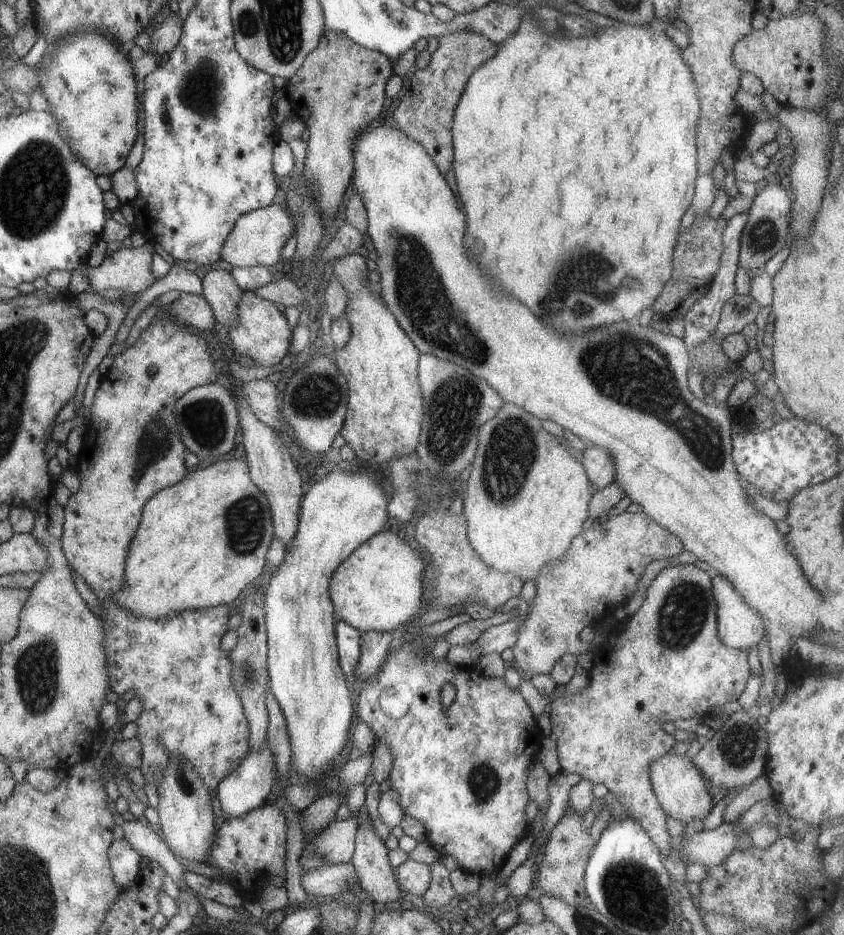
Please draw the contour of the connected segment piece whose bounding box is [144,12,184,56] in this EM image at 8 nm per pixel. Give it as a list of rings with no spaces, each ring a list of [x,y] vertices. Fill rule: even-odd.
[[[170,12],[168,16],[158,22],[157,26],[151,26],[151,42],[144,52],[149,52],[149,56],[169,54],[177,46],[183,23],[184,20],[179,18],[179,12]]]

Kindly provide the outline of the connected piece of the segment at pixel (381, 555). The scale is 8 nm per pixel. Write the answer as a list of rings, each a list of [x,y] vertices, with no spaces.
[[[380,531],[357,546],[333,570],[328,594],[335,620],[345,622],[360,633],[389,632],[402,628],[423,613],[421,608],[423,560],[405,540],[393,532]]]

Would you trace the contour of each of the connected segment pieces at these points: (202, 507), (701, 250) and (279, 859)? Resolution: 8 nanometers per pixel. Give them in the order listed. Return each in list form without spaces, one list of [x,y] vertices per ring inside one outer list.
[[[245,457],[187,470],[179,482],[153,494],[142,510],[137,530],[127,546],[125,582],[113,594],[113,600],[125,610],[145,618],[173,618],[185,610],[231,604],[261,574],[274,531],[269,502],[251,482]]]
[[[703,213],[690,226],[680,230],[672,252],[671,278],[665,282],[663,290],[651,304],[651,310],[654,314],[659,314],[659,319],[671,321],[682,318],[691,306],[709,290],[720,263],[723,250],[721,235],[726,222],[720,215],[713,219],[707,213]]]
[[[267,801],[247,814],[225,818],[215,831],[207,862],[225,874],[218,880],[236,888],[235,892],[241,896],[243,903],[251,902],[273,876],[284,875],[285,846],[285,816],[277,804]]]

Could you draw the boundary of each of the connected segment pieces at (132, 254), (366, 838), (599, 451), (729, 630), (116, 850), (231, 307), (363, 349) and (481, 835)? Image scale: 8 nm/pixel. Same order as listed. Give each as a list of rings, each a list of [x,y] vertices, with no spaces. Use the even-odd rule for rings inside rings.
[[[145,241],[137,248],[120,248],[105,255],[99,266],[87,268],[87,293],[123,290],[127,295],[146,290],[153,283],[149,264],[155,254],[153,244]]]
[[[368,814],[368,823],[364,825],[357,824],[357,828],[355,828],[354,852],[350,860],[356,878],[359,880],[358,889],[362,897],[371,902],[383,902],[384,905],[397,905],[401,897],[401,891],[391,871],[387,852],[388,850],[385,847],[384,841],[379,840],[379,838],[375,836],[373,820],[370,819]]]
[[[586,445],[582,453],[582,466],[590,482],[591,491],[595,494],[597,490],[614,481],[615,468],[611,456],[601,446]]]
[[[719,574],[710,577],[712,595],[716,602],[716,633],[719,640],[729,648],[748,651],[750,646],[757,648],[761,637],[765,637],[764,622],[759,613],[751,610],[749,605],[740,597],[735,587],[724,576]]]
[[[125,836],[109,844],[107,857],[112,878],[118,888],[129,886],[137,878],[141,856],[129,846]]]
[[[207,269],[201,276],[201,296],[209,304],[214,320],[223,327],[233,328],[237,302],[242,291],[225,270]]]
[[[357,254],[344,255],[332,260],[330,280],[343,286],[343,296],[347,296],[343,314],[347,318],[350,330],[347,344],[333,352],[333,359],[347,386],[346,412],[339,435],[355,453],[355,463],[374,468],[378,467],[378,464],[389,462],[391,458],[399,458],[415,451],[421,427],[421,390],[417,381],[420,353],[407,338],[395,316],[389,312],[389,308],[383,304],[381,294],[370,290],[366,260],[365,255]]]
[[[409,640],[405,642],[403,646],[399,646],[399,650],[390,652],[385,656],[383,664],[381,664],[381,670],[377,672],[377,676],[371,676],[363,688],[358,689],[359,692],[359,702],[357,702],[357,714],[363,722],[368,725],[371,731],[374,733],[376,742],[382,742],[387,744],[391,754],[391,768],[389,768],[389,782],[391,782],[391,787],[397,794],[399,794],[399,805],[403,808],[404,815],[410,816],[415,820],[418,820],[426,833],[426,840],[435,848],[442,856],[453,857],[460,869],[469,872],[470,874],[475,874],[479,876],[491,875],[498,872],[507,857],[509,856],[509,851],[512,847],[527,836],[528,829],[527,822],[525,822],[525,816],[523,816],[523,808],[529,799],[529,794],[526,790],[526,773],[529,764],[536,758],[537,752],[541,746],[542,742],[542,732],[537,727],[535,717],[531,713],[527,704],[524,702],[521,694],[518,690],[511,690],[509,686],[503,684],[502,678],[488,678],[481,675],[474,668],[453,668],[451,664],[447,664],[445,659],[437,660],[433,662],[433,658],[430,654],[423,654],[425,649],[425,644],[427,642],[417,642]],[[397,682],[405,682],[405,686],[413,692],[413,702],[409,704],[409,709],[407,714],[403,714],[400,718],[391,718],[387,714],[381,712],[379,704],[377,704],[377,696],[381,692],[381,686],[393,686]],[[449,682],[455,687],[455,698],[445,712],[441,710],[441,702],[439,700],[439,693],[442,686]]]

